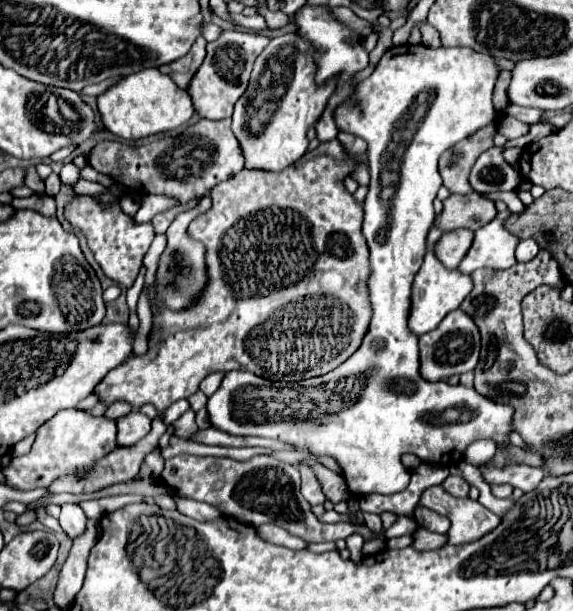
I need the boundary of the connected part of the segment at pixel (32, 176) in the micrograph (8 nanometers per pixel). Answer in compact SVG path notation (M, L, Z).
M28 168L25 175L25 185L32 189L36 194L45 193L44 181L38 176L35 168Z

